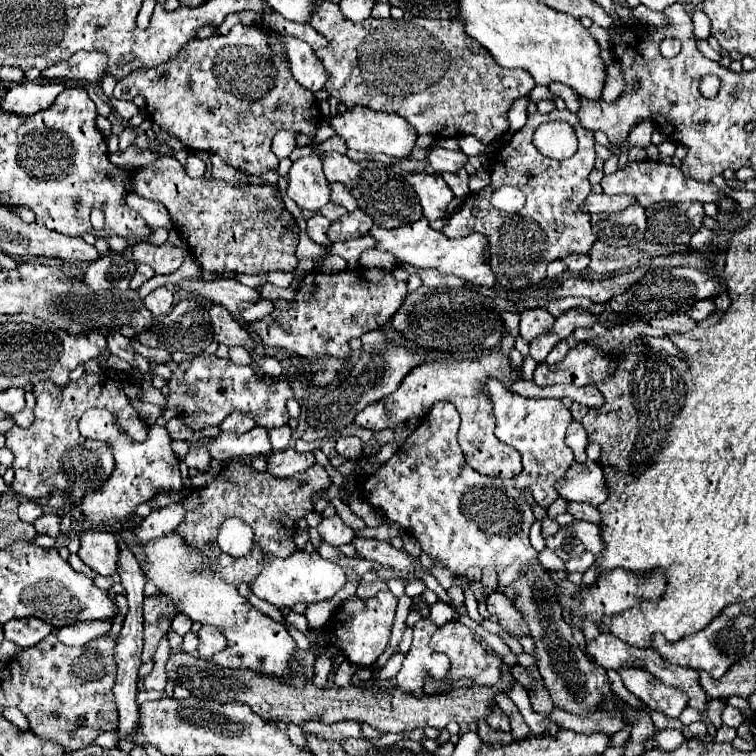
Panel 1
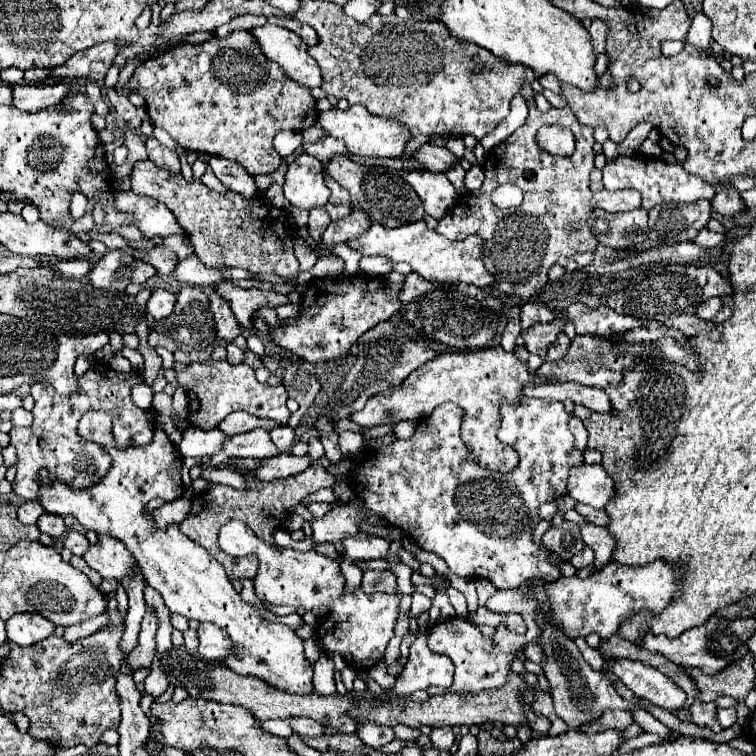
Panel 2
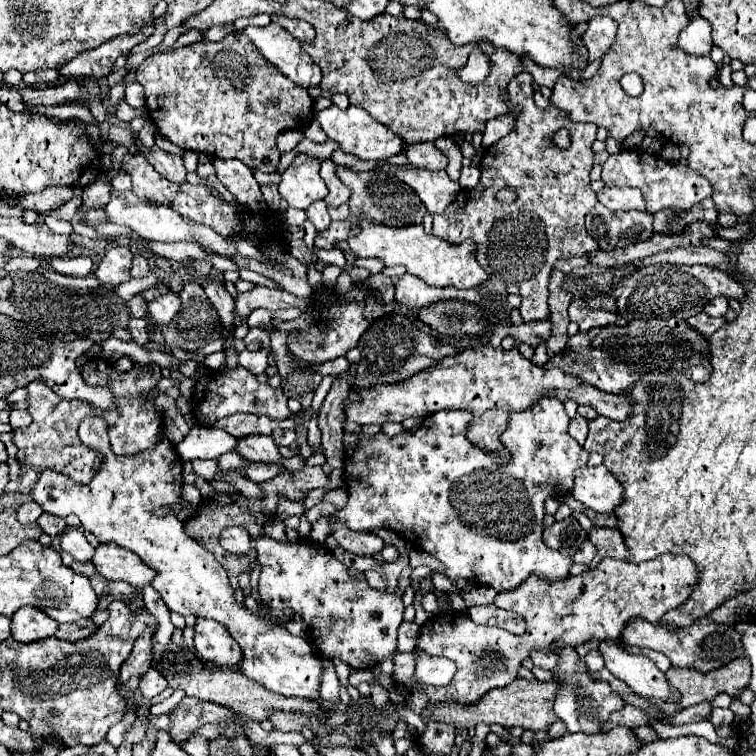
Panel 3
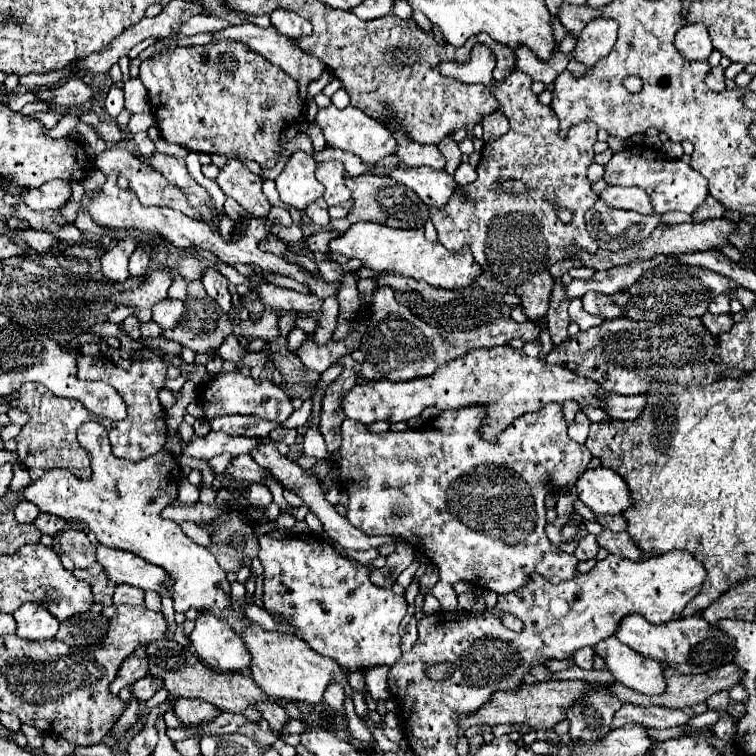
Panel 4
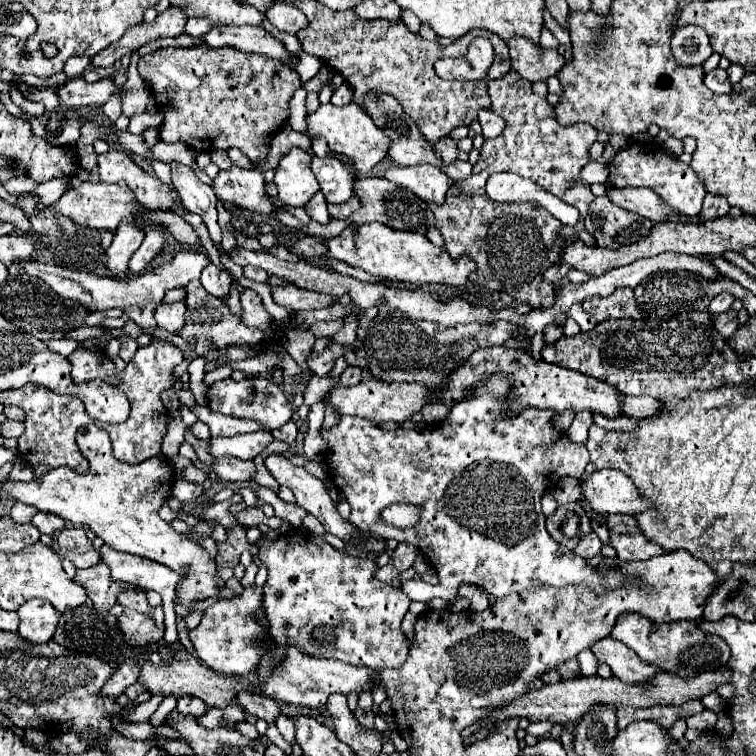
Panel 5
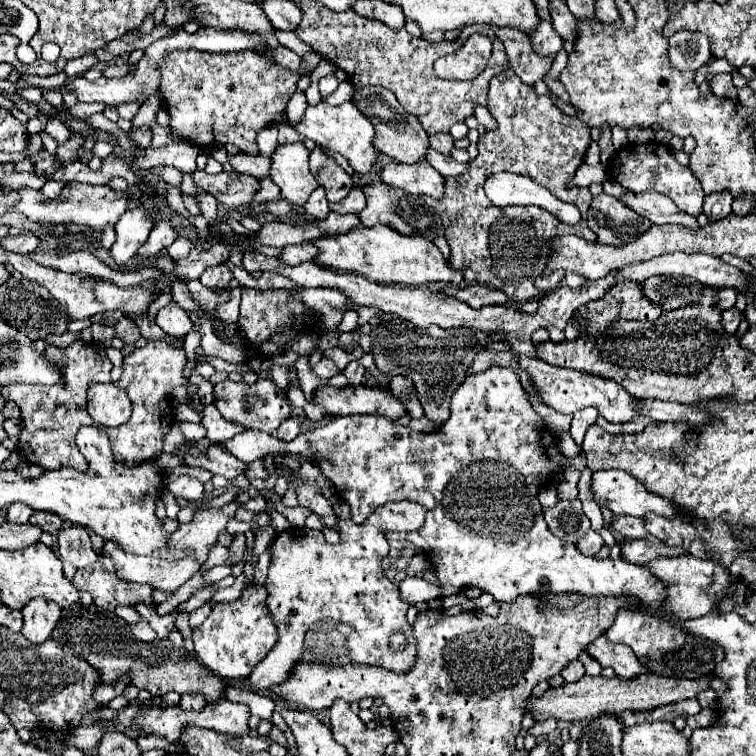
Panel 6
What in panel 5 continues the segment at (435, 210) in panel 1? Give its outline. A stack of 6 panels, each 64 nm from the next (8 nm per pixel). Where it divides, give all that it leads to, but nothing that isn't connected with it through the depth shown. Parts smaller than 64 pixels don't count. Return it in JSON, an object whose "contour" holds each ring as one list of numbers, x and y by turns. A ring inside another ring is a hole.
{"contour":[[432,164,420,166,390,166,384,178,396,186,402,186,422,200,430,200,434,204,442,204,448,186,452,180]]}

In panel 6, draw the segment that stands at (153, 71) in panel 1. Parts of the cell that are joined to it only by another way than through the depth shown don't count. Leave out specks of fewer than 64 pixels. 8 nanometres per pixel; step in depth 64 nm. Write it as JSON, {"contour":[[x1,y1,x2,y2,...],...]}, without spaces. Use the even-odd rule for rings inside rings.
{"contour":[[176,50,160,66,160,90,168,102,170,126,174,134,190,140,194,146,236,144,246,154,258,154,256,132,270,124,296,92,298,72,276,68,264,56,252,50,208,54,196,50]]}

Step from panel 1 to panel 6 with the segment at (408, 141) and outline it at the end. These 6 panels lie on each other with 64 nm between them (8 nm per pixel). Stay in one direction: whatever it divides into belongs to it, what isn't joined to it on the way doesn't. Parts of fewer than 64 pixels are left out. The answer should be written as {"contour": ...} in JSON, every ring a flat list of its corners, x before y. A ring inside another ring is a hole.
{"contour":[[320,102,316,106,308,106,302,120,296,122,292,128,300,136,312,140,314,144,318,144,334,154,342,154,350,162,354,172,360,172,360,174,370,172,370,168,376,160,376,148,372,146,374,128,372,128,370,120,366,116,362,116,360,110,352,102,344,102,340,106,328,106,326,102]]}

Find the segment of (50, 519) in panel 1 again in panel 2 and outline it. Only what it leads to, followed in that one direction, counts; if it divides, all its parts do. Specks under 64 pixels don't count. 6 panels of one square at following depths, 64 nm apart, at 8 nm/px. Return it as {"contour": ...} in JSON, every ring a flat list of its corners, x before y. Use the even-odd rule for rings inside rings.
{"contour":[[42,514,36,524,38,524,40,532,44,532,44,534,48,534,48,536,52,536,52,538,60,538,60,536,66,532,66,526,64,526,62,516]]}

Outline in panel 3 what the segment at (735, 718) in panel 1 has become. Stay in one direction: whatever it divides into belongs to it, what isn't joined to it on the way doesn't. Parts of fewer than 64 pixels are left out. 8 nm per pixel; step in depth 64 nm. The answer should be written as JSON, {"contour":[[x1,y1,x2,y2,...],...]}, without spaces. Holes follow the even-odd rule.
{"contour":[[712,708,710,716,708,716,708,720,710,720,714,726,718,726,718,724,730,724,732,718,734,718,734,714,732,714,730,708]]}

